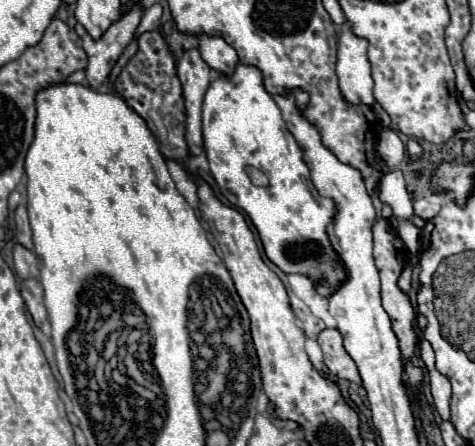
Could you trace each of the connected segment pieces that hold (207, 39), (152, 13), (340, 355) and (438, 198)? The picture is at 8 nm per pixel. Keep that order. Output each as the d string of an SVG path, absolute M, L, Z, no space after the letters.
M201 33L199 35L199 51L201 51L203 61L209 67L213 67L215 71L223 71L227 75L239 63L235 49L231 45L227 45L221 37L211 37L211 35Z
M161 5L149 7L149 9L145 11L145 15L143 15L143 19L141 19L141 25L139 25L139 29L137 29L137 35L143 33L143 31L153 31L153 29L157 29L157 27L159 27L161 11L163 11Z
M325 329L317 343L323 349L323 361L329 367L329 371L341 379L347 379L355 385L361 385L361 377L357 371L355 361L349 357L349 353L343 347L343 337L337 329Z
M429 191L425 197L413 201L413 211L415 211L415 215L419 215L421 219L427 221L427 219L431 219L431 215L439 213L439 209L447 197L449 195L443 191Z

